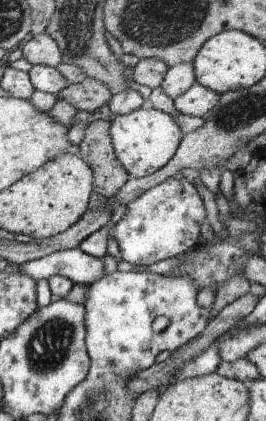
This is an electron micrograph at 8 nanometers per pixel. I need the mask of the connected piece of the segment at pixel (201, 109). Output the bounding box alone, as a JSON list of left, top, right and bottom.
[174,82,220,116]

